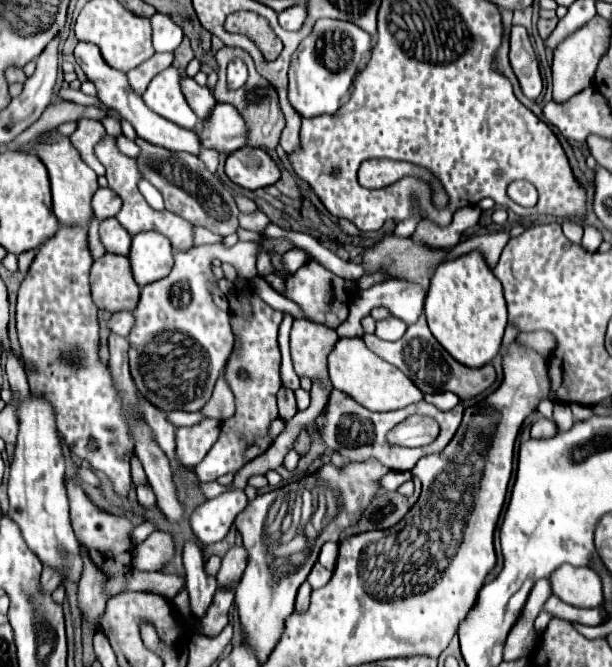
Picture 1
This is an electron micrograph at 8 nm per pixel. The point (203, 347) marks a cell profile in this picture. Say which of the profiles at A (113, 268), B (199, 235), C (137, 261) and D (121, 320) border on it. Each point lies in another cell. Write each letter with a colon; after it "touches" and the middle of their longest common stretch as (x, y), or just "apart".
A: touches (138, 300)
B: touches (204, 243)
C: touches (163, 276)
D: touches (132, 325)

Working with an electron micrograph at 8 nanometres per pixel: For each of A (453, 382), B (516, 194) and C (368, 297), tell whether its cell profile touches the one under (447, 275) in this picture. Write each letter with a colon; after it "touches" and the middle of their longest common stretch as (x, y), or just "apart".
A: touches (446, 350)
B: apart
C: touches (424, 301)

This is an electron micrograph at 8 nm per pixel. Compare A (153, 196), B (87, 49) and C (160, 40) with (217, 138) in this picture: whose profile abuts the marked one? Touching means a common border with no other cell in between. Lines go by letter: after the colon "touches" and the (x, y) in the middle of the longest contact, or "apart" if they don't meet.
A: apart
B: touches (198, 137)
C: apart

